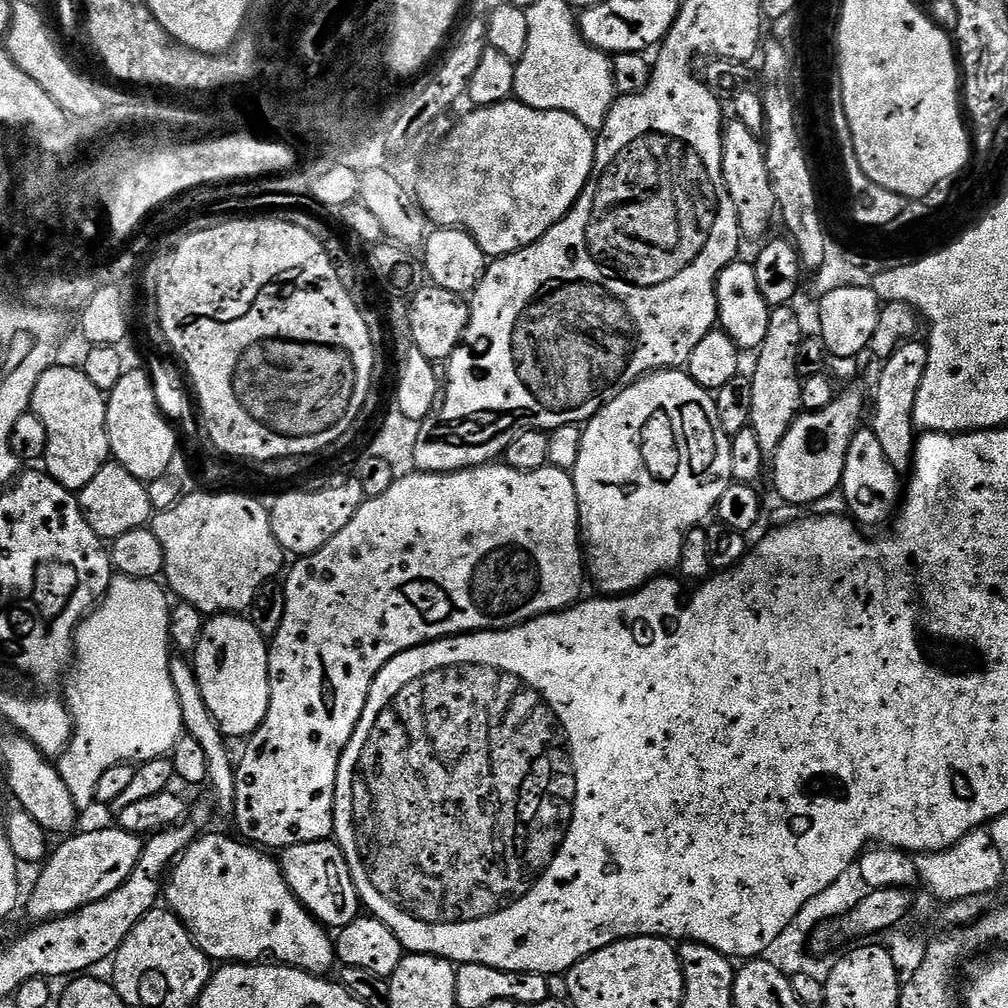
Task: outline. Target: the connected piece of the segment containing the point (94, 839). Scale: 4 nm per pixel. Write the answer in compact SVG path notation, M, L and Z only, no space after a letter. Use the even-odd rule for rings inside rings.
M122 827L79 832L61 839L64 841L57 848L55 845L43 861L40 877L28 896L29 921L43 922L54 916L69 916L90 902L98 902L98 898L106 898L106 894L114 894L114 890L130 878L130 870L138 866L138 858L142 858L144 840Z

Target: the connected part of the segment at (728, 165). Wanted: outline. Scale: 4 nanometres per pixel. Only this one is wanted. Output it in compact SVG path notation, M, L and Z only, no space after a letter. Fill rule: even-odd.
M729 119L723 125L720 137L720 171L722 188L728 191L728 200L732 203L738 227L745 237L760 236L768 228L768 219L774 216L770 180L767 178L764 162L765 147L758 139L757 133L746 130L742 121Z

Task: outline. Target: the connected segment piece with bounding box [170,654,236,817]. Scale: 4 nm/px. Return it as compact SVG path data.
M176 654L171 657L170 662L170 682L174 682L174 694L178 694L178 706L182 706L182 718L184 719L184 730L187 735L194 738L194 742L198 742L198 746L202 746L202 751L206 753L206 770L208 771L207 787L212 787L210 793L211 799L214 801L215 807L224 816L231 817L236 810L236 764L234 756L232 760L232 752L228 749L229 741L223 732L220 731L220 725L216 723L215 718L210 714L210 706L206 706L206 698L202 698L202 686L198 686L198 678L196 677L196 669L191 663L188 664L183 655Z

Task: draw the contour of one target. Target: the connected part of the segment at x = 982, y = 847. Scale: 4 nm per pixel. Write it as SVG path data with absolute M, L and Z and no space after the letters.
M985 829L972 831L944 852L921 853L915 857L915 862L919 881L924 882L929 892L942 904L976 894L995 893L1006 872L991 833Z

